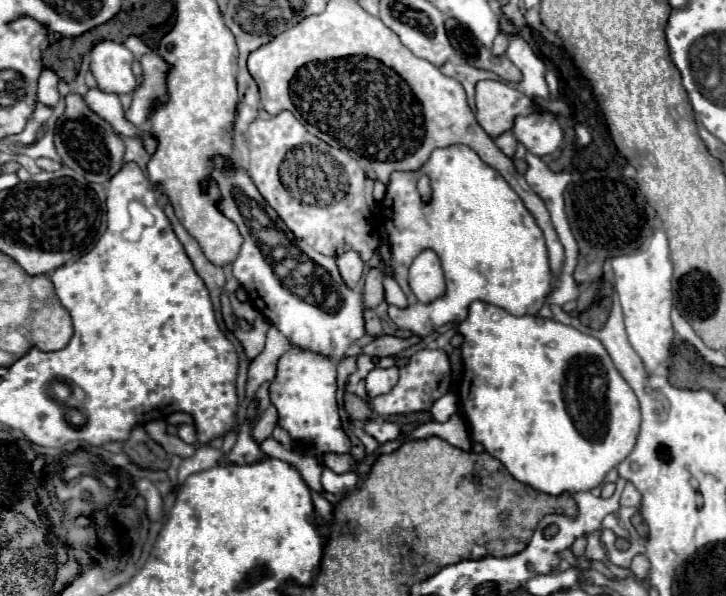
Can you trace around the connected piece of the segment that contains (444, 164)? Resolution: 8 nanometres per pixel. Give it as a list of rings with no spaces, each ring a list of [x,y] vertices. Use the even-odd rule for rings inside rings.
[[[460,144],[448,148],[436,148],[430,160],[420,170],[394,172],[388,182],[386,196],[382,200],[382,218],[390,234],[394,278],[408,298],[408,308],[388,310],[390,320],[398,328],[408,328],[418,336],[428,336],[436,326],[444,326],[448,322],[462,322],[468,314],[470,302],[474,300],[484,300],[488,304],[500,306],[516,316],[538,314],[538,310],[542,308],[544,290],[550,290],[550,280],[552,280],[544,234],[538,228],[534,216],[524,206],[524,202],[508,186],[508,182],[494,168],[484,164],[478,158],[478,154],[472,152],[472,148]],[[420,174],[426,174],[430,178],[430,188],[432,188],[430,202],[420,200],[420,192],[416,188]],[[422,250],[434,250],[438,254],[444,278],[448,282],[446,296],[434,300],[432,304],[420,304],[408,288],[408,268]]]

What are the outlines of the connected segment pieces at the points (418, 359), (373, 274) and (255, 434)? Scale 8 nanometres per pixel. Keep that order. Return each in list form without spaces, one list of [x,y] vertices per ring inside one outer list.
[[[424,348],[412,354],[410,362],[400,368],[400,380],[398,384],[384,396],[376,396],[370,404],[372,410],[378,416],[396,416],[396,414],[414,414],[414,412],[426,412],[432,408],[432,404],[444,396],[450,388],[450,360],[448,354],[442,348]]]
[[[372,268],[366,274],[364,284],[364,304],[366,308],[374,308],[384,300],[384,274],[380,268]]]
[[[268,406],[268,408],[260,414],[260,418],[256,420],[256,424],[254,424],[252,432],[250,432],[252,440],[254,440],[254,442],[262,442],[264,438],[272,436],[272,430],[276,428],[276,420],[278,420],[276,408],[274,408],[274,406]]]

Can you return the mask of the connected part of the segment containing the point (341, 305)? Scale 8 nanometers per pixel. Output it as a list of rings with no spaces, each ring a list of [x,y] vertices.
[[[218,158],[214,168],[214,178],[222,192],[220,208],[238,224],[240,234],[244,236],[242,250],[232,262],[236,280],[246,292],[254,294],[254,300],[262,300],[262,304],[254,304],[254,308],[262,312],[292,346],[326,358],[346,358],[348,348],[366,334],[362,294],[344,284],[334,258],[322,256],[304,244],[304,240],[294,238],[278,214],[260,196],[246,170],[236,168],[230,174],[222,174],[220,168],[224,164],[226,160]]]

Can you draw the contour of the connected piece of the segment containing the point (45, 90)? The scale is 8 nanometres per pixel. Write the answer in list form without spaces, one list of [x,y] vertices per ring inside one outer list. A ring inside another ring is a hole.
[[[44,68],[40,74],[40,84],[38,84],[38,100],[46,106],[54,106],[60,98],[58,94],[58,74],[52,68]]]

